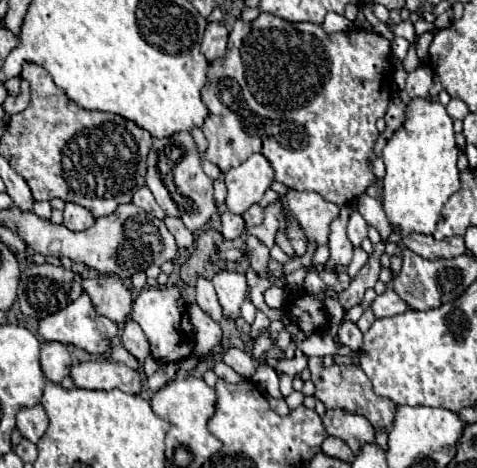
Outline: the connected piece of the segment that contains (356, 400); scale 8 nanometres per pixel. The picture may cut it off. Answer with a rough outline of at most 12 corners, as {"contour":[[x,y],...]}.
{"contour":[[309,357],[315,397],[327,409],[393,429],[397,405],[379,397],[361,365]]}

